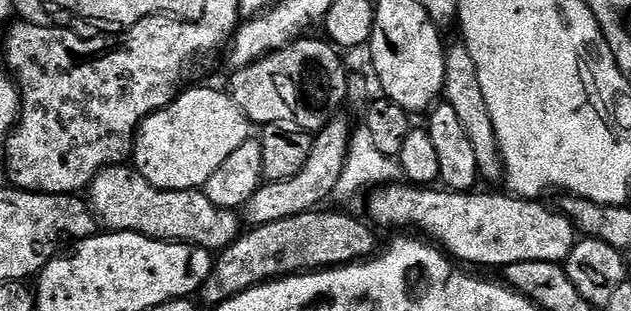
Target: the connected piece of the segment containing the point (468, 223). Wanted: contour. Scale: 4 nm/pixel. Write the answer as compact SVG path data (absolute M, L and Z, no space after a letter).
M389 184L371 191L367 199L367 217L377 227L397 226L400 229L397 231L419 232L427 236L433 243L443 247L457 263L469 262L472 266L497 268L534 261L563 264L576 247L576 227L564 214L553 207L552 211L550 207L543 206L543 201L517 198L508 192L449 192L444 188L400 185Z

